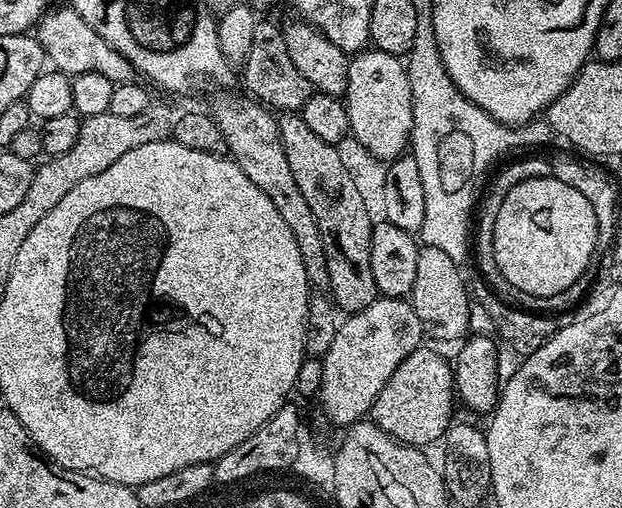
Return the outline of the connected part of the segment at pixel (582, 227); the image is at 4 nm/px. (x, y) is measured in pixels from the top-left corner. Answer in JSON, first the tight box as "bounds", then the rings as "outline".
{"bounds":[493,173,597,295],"outline":[[[551,173],[513,185],[513,189],[505,193],[505,201],[501,201],[501,209],[497,209],[497,217],[493,221],[495,255],[499,255],[503,275],[507,275],[515,287],[531,291],[531,295],[551,295],[551,291],[563,291],[563,287],[567,287],[567,283],[583,271],[583,263],[587,263],[587,255],[591,255],[591,243],[596,243],[597,237],[597,216],[588,198],[572,186],[555,179]]]}

